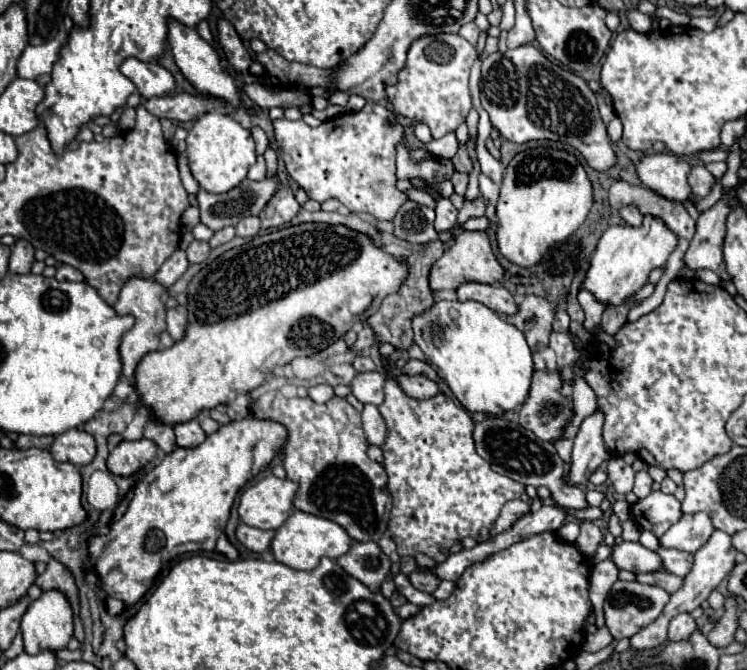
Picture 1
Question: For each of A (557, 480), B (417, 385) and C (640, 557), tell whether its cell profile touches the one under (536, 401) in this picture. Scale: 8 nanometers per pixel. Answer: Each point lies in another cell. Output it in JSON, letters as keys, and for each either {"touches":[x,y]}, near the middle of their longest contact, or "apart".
{"A":{"touches":[533,433]},"B":"apart","C":"apart"}

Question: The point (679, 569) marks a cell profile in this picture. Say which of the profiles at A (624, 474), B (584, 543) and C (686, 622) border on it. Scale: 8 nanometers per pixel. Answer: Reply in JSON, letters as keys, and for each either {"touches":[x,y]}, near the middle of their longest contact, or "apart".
{"A":"apart","B":"apart","C":"apart"}

